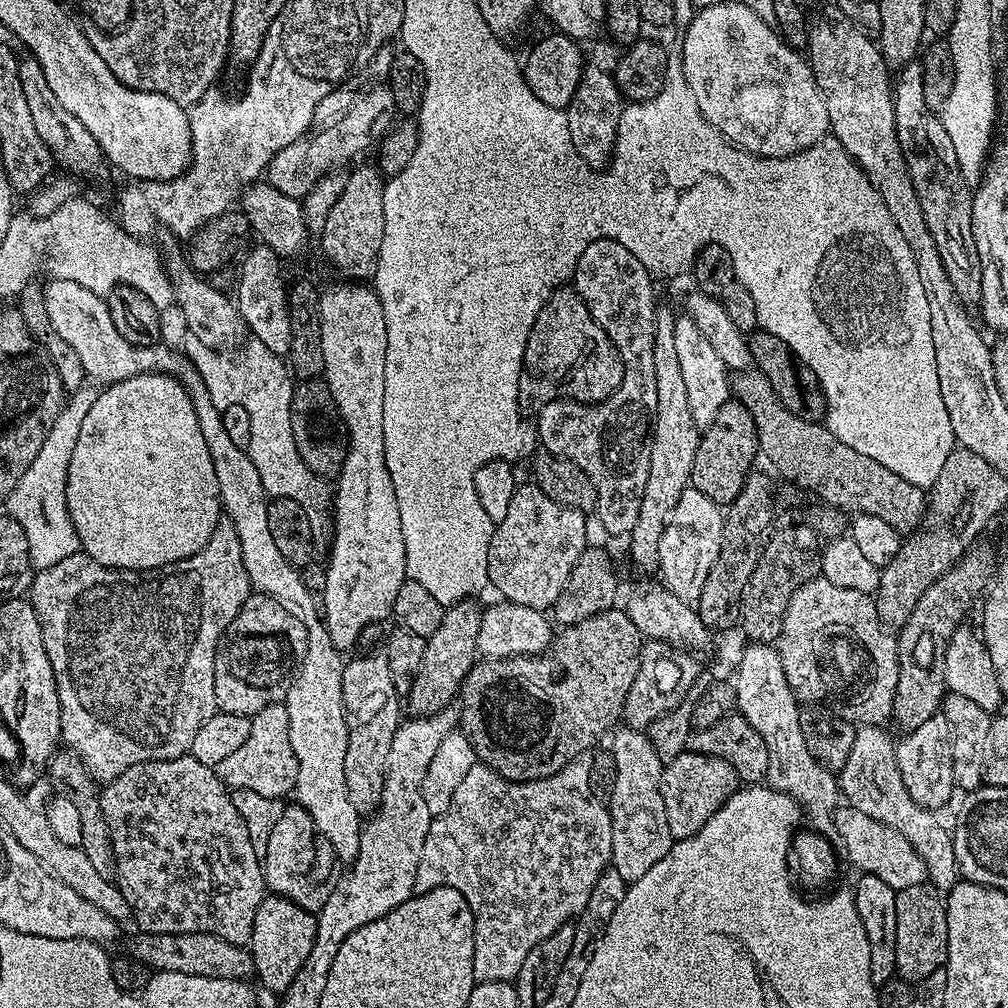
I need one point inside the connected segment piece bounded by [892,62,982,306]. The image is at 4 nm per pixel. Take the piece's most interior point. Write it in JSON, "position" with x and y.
{"position":[946,197]}

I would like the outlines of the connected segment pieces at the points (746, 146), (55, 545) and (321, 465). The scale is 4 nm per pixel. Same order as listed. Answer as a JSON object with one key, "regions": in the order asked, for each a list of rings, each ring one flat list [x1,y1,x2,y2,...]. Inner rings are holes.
{"regions":[[[726,2,722,6,699,9,695,14,697,16,689,22,688,29,684,32,680,65,684,68,684,77,688,83,688,88,698,102,698,110,702,110,706,122,710,122,712,127,725,140,743,148,745,152,753,152,756,156,792,156,795,152,801,152,810,146,814,146,819,140,825,139,829,135,826,102,824,95,821,94,816,85,811,64,797,49,792,48,785,40,780,39,780,34,773,25,767,24,762,18,758,18,758,14,754,14,754,10,750,10,750,6,746,6,743,2,736,2,736,4]],[[29,470,18,478,18,482,9,493,6,501,7,515,13,516,26,530,26,542,30,550,33,569,39,570,54,566,54,562,62,562,62,558,70,558,70,554,81,551,80,539,74,530,74,522,66,506,67,471,40,472]],[[323,379,301,380,293,387,290,398,290,430,294,430,294,446,298,446,298,454,302,454,302,462,310,466,310,470,316,477,339,476,348,453,348,431,344,429,344,419,338,414,338,406]]]}

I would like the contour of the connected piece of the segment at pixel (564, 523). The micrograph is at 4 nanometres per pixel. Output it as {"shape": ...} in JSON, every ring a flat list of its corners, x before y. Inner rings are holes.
{"shape":[[527,483,517,487,506,518,492,529,488,583,501,592,505,601,548,610,556,603,558,594,562,594,574,562,589,547,588,524,584,521,585,513,546,498,536,483]]}

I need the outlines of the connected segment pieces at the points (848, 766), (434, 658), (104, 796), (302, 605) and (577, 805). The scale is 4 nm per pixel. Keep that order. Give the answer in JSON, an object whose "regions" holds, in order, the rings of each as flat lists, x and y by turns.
{"regions":[[[860,726,856,729,854,746,850,749,845,765,838,771,838,783,847,807,862,810,878,822,898,830,922,858,928,871,927,883,937,890,950,890,958,883,960,867,954,858,954,842,949,825,939,820,931,808,918,806,906,791,902,782,902,770,898,770,896,744,880,726]],[[475,599,459,600,449,604,442,614,438,630,426,638,422,664,413,685,406,695,406,708,413,717,433,716,435,712,449,707,459,697,460,687,478,662,478,634,482,626,482,608]],[[191,754,179,756,173,760,147,760,141,764,130,766,124,773,118,774,114,779,107,781,100,792,100,805,102,814,106,818,106,826,110,830,112,839,112,858,114,861,114,882,126,898,130,909,131,919,136,919,136,924,141,933,153,932,155,936,162,934,214,934,231,944,247,945,252,938,254,914,258,914,258,906,266,895,264,882,264,869,262,858,250,846,250,834,246,834,246,822,238,818,238,810,234,810,232,793,220,781,216,769,202,766,202,762,195,760]],[[52,278,43,285,43,289,48,328,53,333,56,331,55,339,59,343,70,346,70,350,78,354,78,362,82,362,85,377,92,379,93,376,94,379,101,380,101,385,107,386,126,378,134,378,138,374,161,372,163,376,173,376,192,399,192,409,198,418,202,438,206,438,206,450,210,450,210,458,214,462,223,515,227,523,234,526,238,542,242,542,242,566,246,566,248,581,257,593,280,601,286,606,286,610,294,614,294,618,298,618,298,622,302,622,302,626,306,626,306,654,292,677,286,697,290,714,290,746,294,746,294,754,298,758,295,803,308,809,317,833,322,834,323,839,324,836,328,839,337,858,344,862,352,861,358,854,360,845,362,814,354,810,354,802,350,802,344,773,348,741,342,702,342,670,345,661,340,660,341,649,330,642,328,627,323,622,317,597,303,584,301,569,282,558,270,535,270,497,264,491,262,478,258,478,254,462,248,457,247,451,234,446,234,442,226,434,226,426,222,426,221,405,210,398,210,390,206,390,202,374,189,357,187,360,182,353,167,348,164,342,150,346,134,346,126,342,126,338,122,338,122,334,118,334,114,326,107,299,78,286,78,282]],[[582,755,572,760,552,776,541,780,507,780,502,778,485,764,477,763,462,778,458,790,454,790,454,798,450,798,450,806,441,816,432,818,432,825,426,834,426,842,422,842,422,858,418,858,418,874,416,875,416,892,429,892,435,888,453,888,466,898,476,923,476,949,474,950,474,974,479,982,515,981,516,975,522,970,522,962,526,962,526,954,538,946,554,930,562,925,575,921,582,910,586,910,586,902,590,902,590,890,594,890,594,882,610,867,612,863,612,815,608,813,605,801,599,800,597,789,590,786,591,759]]]}

